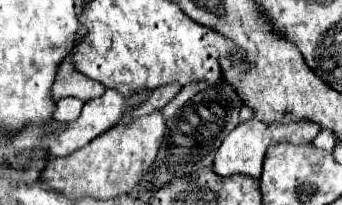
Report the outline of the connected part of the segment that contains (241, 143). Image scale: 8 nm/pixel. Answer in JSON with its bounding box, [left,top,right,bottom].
[213,118,319,180]

